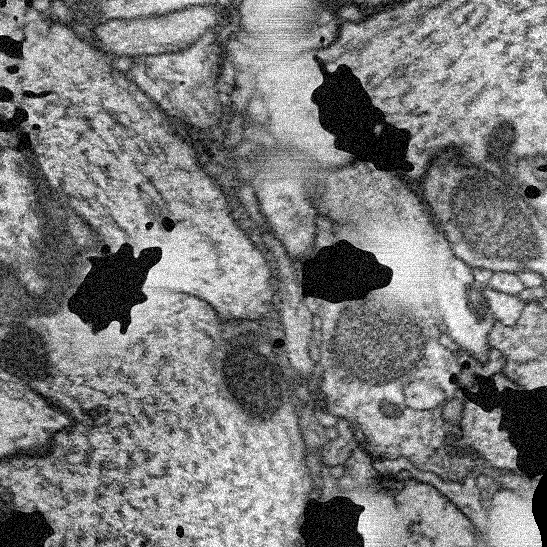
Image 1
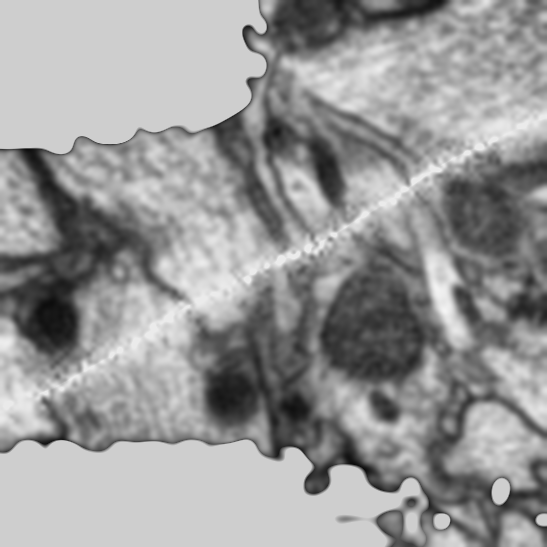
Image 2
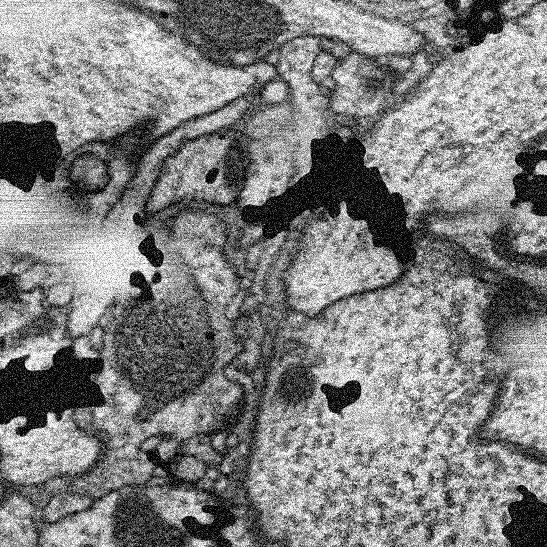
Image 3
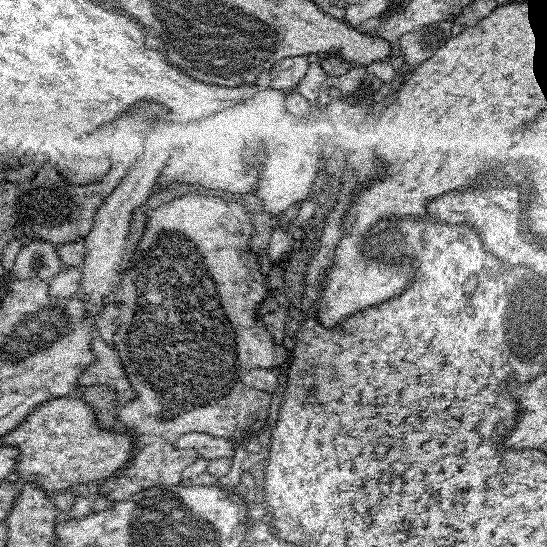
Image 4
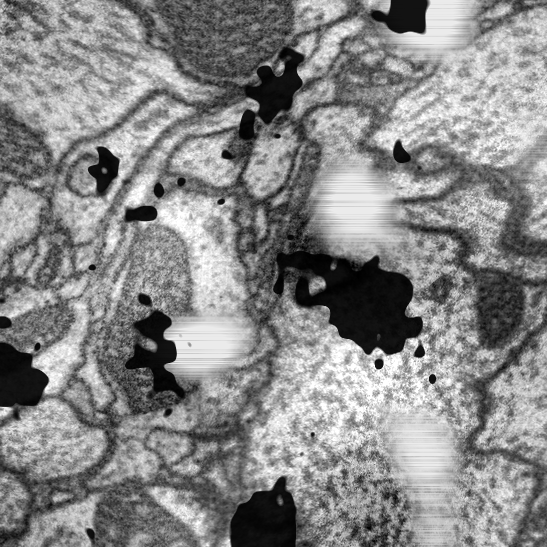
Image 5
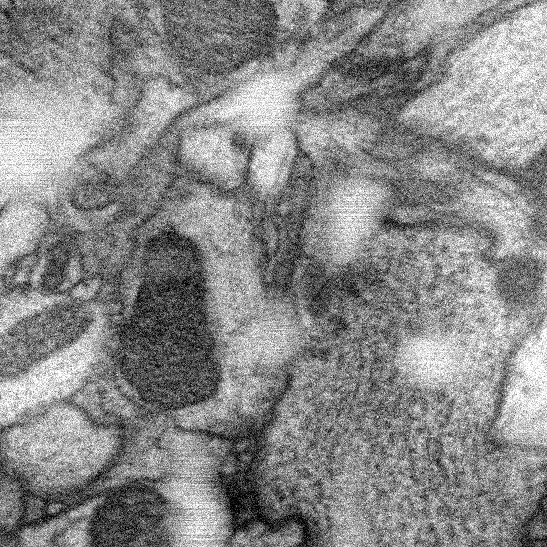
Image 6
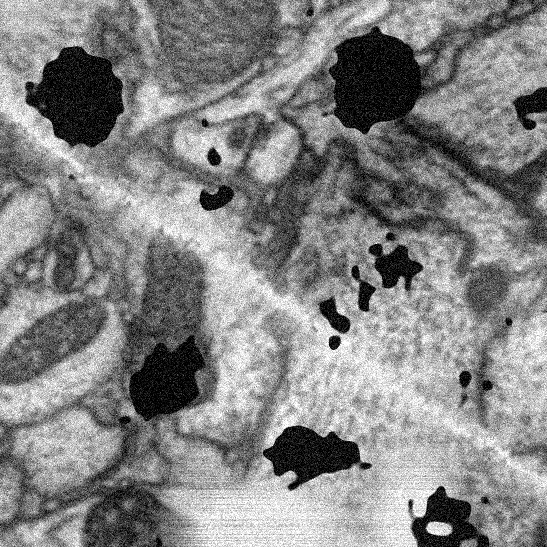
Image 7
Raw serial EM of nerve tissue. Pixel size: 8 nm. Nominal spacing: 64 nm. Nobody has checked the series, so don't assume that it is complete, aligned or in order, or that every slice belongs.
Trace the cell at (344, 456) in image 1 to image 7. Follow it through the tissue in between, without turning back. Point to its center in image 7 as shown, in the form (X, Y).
(173, 447)

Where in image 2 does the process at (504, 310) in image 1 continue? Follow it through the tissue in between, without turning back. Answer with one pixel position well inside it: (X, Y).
(485, 307)

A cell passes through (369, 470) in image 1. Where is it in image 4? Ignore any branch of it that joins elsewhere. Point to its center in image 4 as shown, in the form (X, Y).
(219, 468)

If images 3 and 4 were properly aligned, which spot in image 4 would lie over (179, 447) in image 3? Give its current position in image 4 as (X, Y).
(205, 448)

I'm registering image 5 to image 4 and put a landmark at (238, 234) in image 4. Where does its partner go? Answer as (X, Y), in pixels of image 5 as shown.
(219, 234)

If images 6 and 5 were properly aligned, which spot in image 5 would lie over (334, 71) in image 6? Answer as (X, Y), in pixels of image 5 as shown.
(344, 52)

